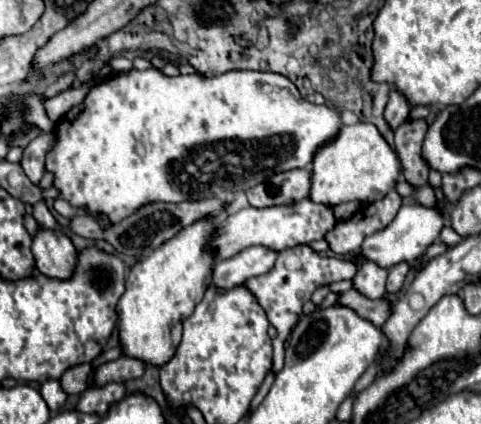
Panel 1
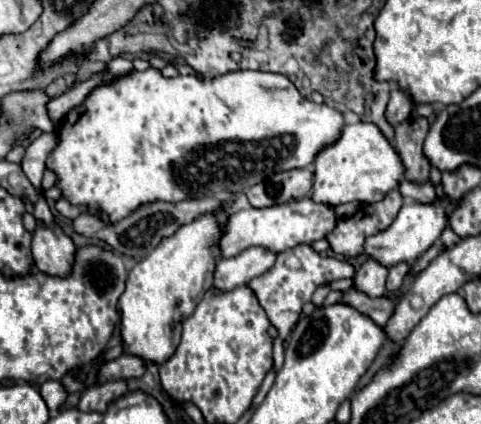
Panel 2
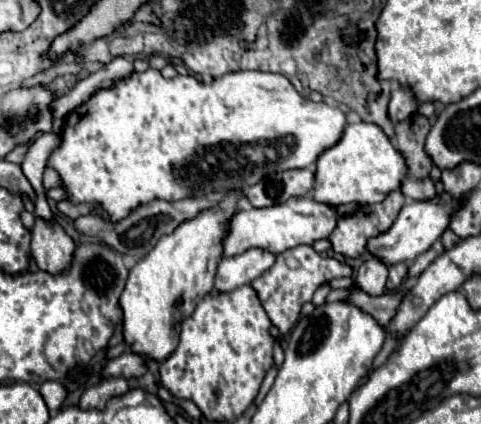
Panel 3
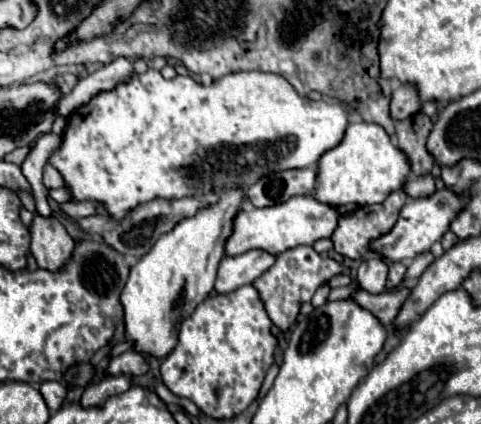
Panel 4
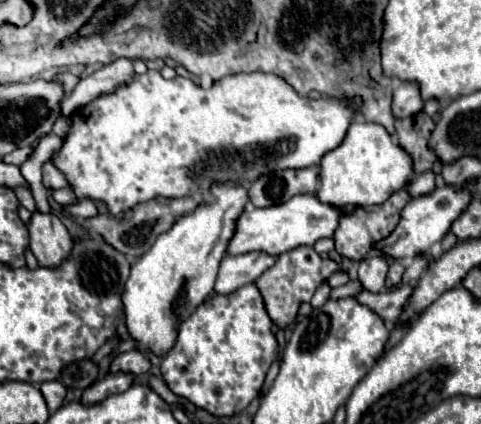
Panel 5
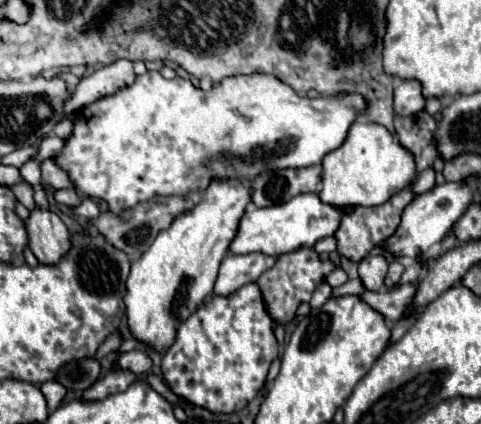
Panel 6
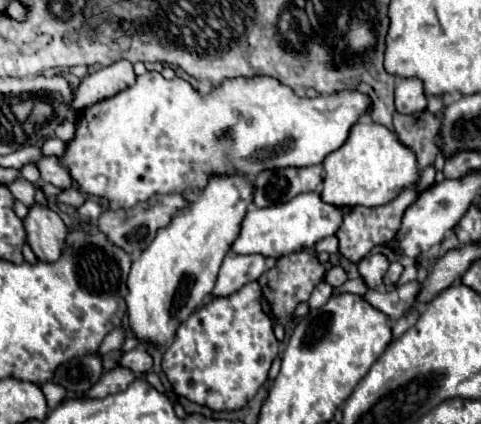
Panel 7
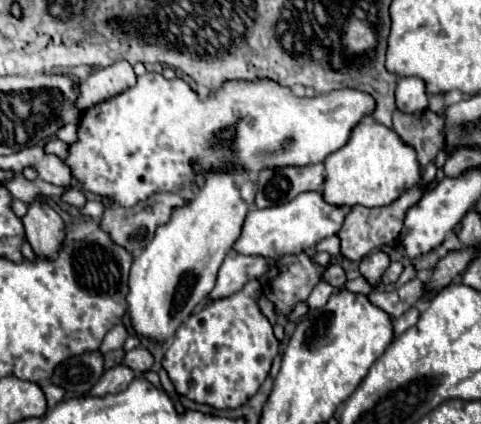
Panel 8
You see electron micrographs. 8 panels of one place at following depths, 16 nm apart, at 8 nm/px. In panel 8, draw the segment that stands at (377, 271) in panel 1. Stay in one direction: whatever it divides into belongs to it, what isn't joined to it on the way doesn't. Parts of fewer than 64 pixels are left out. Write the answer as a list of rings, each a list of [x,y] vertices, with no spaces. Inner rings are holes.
[[[374,252],[374,254],[368,254],[362,260],[360,272],[366,276],[366,280],[372,286],[378,286],[380,284],[380,276],[386,272],[388,264],[390,264],[390,256],[386,252]]]

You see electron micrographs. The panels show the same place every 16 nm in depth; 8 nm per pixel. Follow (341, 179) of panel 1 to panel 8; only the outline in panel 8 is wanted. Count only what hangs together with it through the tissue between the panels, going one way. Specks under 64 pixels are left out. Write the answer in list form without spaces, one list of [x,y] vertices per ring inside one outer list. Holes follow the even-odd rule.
[[[374,120],[360,122],[352,130],[352,136],[346,142],[346,146],[330,154],[324,160],[324,166],[326,166],[326,182],[324,182],[322,194],[330,204],[336,204],[336,206],[356,206],[356,204],[366,206],[366,208],[388,206],[394,200],[398,200],[408,188],[414,188],[422,180],[422,168],[420,168],[416,150],[404,144],[404,140],[400,140],[400,136],[396,136],[392,128],[386,128],[384,124],[378,124]]]

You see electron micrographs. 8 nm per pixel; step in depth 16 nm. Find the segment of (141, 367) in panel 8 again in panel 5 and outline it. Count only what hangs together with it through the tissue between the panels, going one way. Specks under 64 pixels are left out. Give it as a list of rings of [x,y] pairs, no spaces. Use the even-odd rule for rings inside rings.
[[[140,350],[124,352],[112,362],[110,370],[116,372],[116,368],[124,368],[124,372],[132,372],[132,374],[140,376],[140,374],[146,374],[150,370],[150,358]]]

